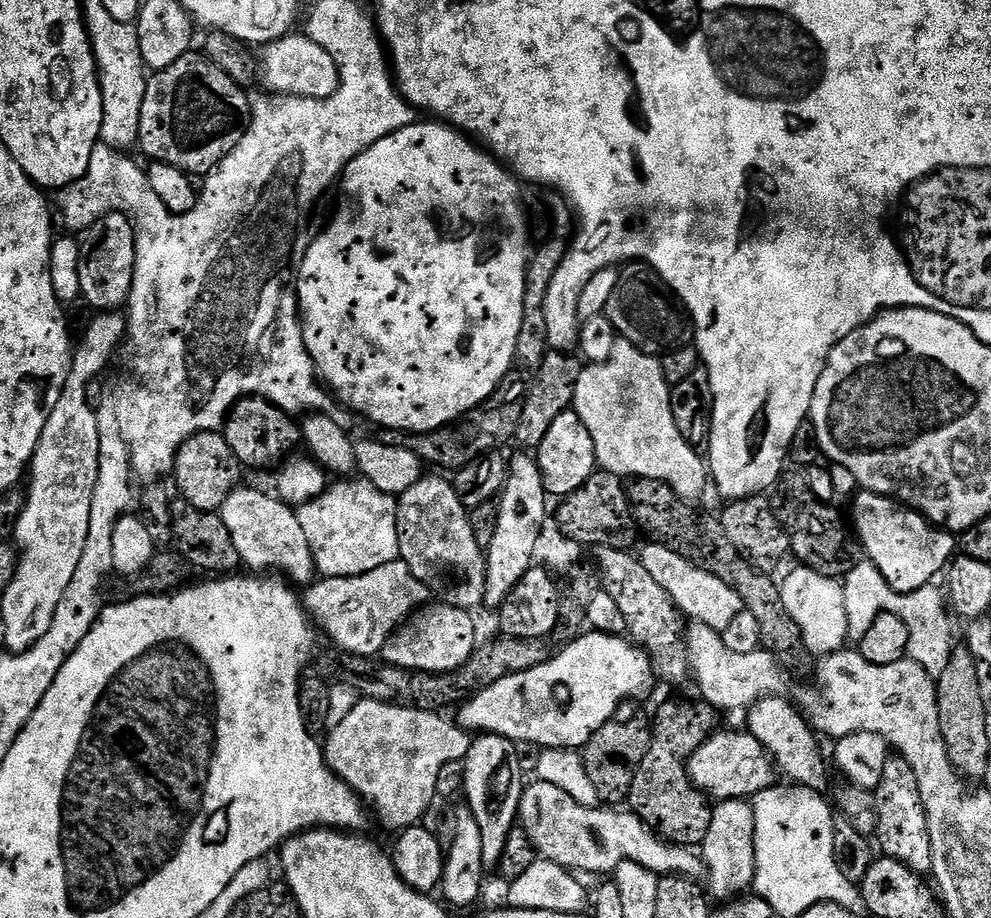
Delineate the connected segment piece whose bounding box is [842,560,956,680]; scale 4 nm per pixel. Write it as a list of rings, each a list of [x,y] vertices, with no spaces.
[[[869,560],[856,565],[843,579],[844,597],[846,598],[848,614],[849,639],[859,642],[866,631],[873,626],[873,618],[882,612],[893,613],[901,617],[906,623],[907,633],[910,635],[907,657],[918,663],[933,679],[940,678],[943,670],[949,665],[953,650],[954,628],[943,591],[931,584],[920,587],[919,590],[908,593],[896,592],[889,586],[888,580],[882,578],[881,572]]]

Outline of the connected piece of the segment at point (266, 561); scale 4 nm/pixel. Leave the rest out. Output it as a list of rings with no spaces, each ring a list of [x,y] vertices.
[[[236,487],[218,509],[226,530],[230,530],[230,538],[234,538],[234,550],[238,550],[241,565],[256,574],[279,574],[293,585],[313,583],[318,576],[316,563],[296,517],[296,508],[275,495],[244,487]]]

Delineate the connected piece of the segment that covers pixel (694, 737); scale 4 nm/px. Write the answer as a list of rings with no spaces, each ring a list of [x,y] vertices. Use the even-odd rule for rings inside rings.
[[[676,700],[662,705],[656,712],[656,720],[654,716],[650,750],[646,750],[646,758],[642,758],[642,766],[634,774],[626,804],[639,820],[669,844],[703,845],[706,830],[710,830],[713,805],[688,779],[688,759],[717,731],[716,716],[717,709],[710,704],[697,702],[683,708]]]

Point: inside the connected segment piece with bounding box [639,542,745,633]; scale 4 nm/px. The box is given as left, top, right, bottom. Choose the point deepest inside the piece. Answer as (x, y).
(705, 599)

